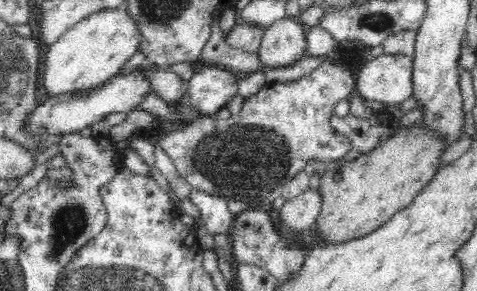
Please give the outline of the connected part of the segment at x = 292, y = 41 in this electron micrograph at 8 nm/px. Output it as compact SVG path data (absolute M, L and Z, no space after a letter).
M282 18L265 27L256 52L264 69L287 67L308 55L306 33L307 28L292 18Z

